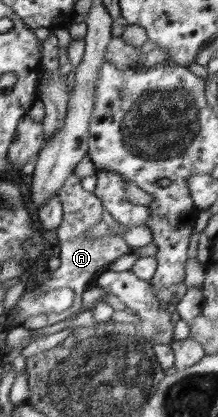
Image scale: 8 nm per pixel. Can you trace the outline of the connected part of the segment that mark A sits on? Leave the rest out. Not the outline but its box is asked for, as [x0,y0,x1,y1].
[23,174,128,330]

